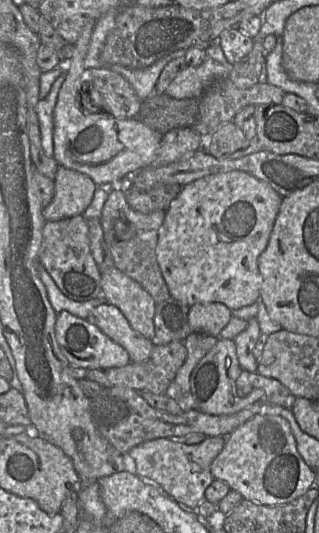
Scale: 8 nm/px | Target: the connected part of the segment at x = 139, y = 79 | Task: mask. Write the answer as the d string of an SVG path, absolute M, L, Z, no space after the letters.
M186 49L176 50L142 69L126 68L122 65L111 65L110 69L122 75L130 83L138 98L144 101L154 93L156 83L165 65L175 58L184 57L185 54Z

